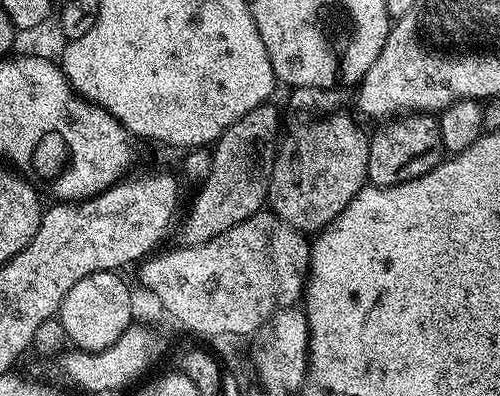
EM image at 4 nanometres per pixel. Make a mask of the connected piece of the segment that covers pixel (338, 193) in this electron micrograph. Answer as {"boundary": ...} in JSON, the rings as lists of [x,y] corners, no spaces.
{"boundary":[[[345,114],[324,115],[308,122],[296,142],[284,146],[282,156],[273,165],[267,203],[294,231],[322,231],[368,182],[371,140],[368,132],[359,128],[358,121]]]}

